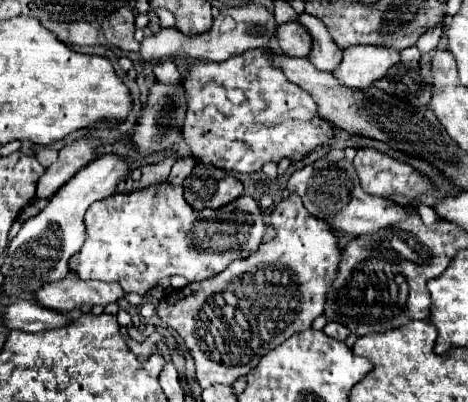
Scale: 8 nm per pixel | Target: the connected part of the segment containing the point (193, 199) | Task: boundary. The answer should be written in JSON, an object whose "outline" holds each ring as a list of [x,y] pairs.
{"outline":[[[195,164],[191,176],[183,182],[185,200],[195,210],[203,208],[221,208],[243,194],[241,182],[225,170],[219,170],[209,164]]]}

